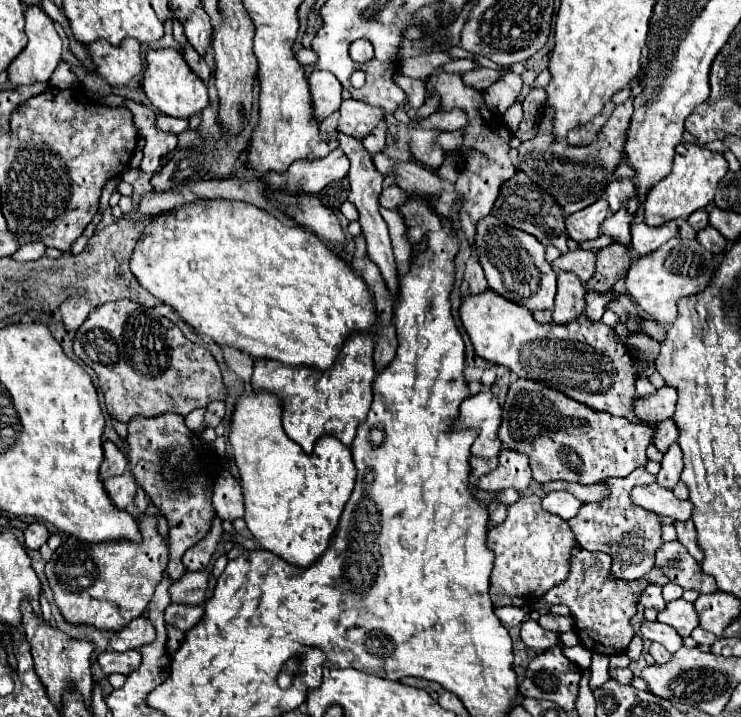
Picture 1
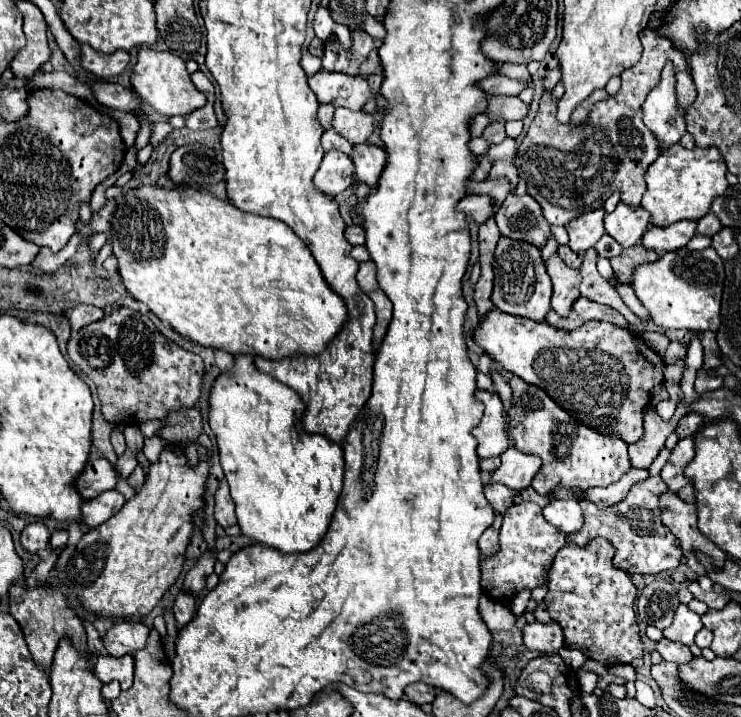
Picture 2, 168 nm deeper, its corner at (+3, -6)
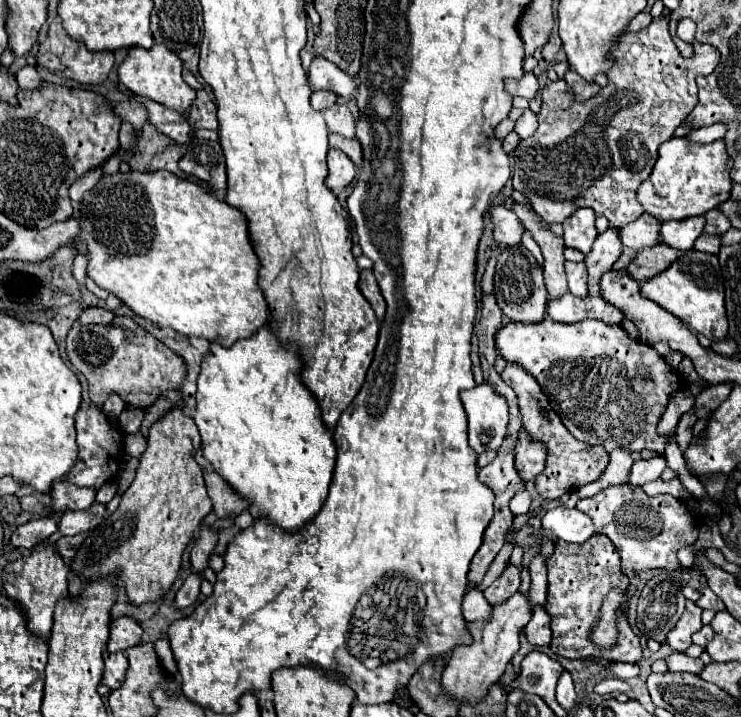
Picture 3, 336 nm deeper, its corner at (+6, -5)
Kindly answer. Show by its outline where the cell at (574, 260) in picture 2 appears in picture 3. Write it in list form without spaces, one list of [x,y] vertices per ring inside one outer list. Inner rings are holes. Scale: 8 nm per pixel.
[[[566,261],[566,275],[568,275],[568,289],[576,297],[588,297],[588,271],[584,263],[570,263]]]

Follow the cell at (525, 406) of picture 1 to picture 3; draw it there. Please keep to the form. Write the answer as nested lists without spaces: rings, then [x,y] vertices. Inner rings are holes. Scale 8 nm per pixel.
[[[508,363],[504,367],[504,371],[500,373],[500,377],[518,395],[518,405],[520,405],[524,429],[530,431],[532,439],[544,441],[546,449],[548,449],[546,469],[536,477],[536,491],[544,499],[560,499],[564,493],[568,493],[572,489],[578,489],[578,487],[582,487],[586,483],[596,481],[604,473],[604,469],[608,465],[608,453],[602,447],[592,447],[588,443],[582,443],[582,441],[574,439],[566,431],[566,427],[562,425],[562,421],[558,419],[558,415],[552,411],[552,407],[548,403],[548,397],[540,389],[538,381],[530,373],[526,373],[524,367],[520,367],[518,363]]]

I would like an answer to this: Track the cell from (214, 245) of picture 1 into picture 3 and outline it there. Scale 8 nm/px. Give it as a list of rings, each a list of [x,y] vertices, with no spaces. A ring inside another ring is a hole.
[[[118,171],[114,175],[102,175],[100,181],[88,193],[84,193],[84,197],[78,205],[76,219],[80,223],[80,239],[86,243],[86,257],[88,257],[86,275],[92,277],[98,287],[102,287],[108,293],[116,295],[124,305],[128,305],[140,317],[150,319],[152,323],[156,323],[160,327],[172,327],[174,331],[178,331],[186,337],[204,337],[208,341],[218,341],[226,347],[234,345],[240,339],[246,339],[248,335],[254,335],[256,329],[266,325],[266,321],[268,321],[268,303],[266,303],[264,293],[258,285],[260,263],[258,263],[258,257],[256,257],[254,249],[250,247],[250,237],[248,237],[248,231],[246,231],[246,219],[238,209],[230,207],[224,201],[218,201],[214,193],[202,189],[200,185],[196,185],[188,179],[180,179],[170,171],[154,171],[154,173],[148,173],[148,171],[144,171],[144,173],[140,173],[140,171],[122,173],[122,171]]]

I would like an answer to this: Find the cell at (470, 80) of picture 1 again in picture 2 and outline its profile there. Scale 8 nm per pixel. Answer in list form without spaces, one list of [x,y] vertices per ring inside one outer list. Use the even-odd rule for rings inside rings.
[[[493,74],[481,82],[477,82],[477,86],[485,92],[485,94],[505,94],[505,96],[517,96],[527,84],[525,82],[517,82],[517,80],[511,80],[507,76],[501,76],[501,74]]]

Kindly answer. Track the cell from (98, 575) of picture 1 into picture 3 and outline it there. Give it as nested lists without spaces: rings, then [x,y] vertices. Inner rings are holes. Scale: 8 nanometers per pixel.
[[[174,405],[150,427],[148,447],[140,457],[136,479],[122,495],[118,509],[88,533],[78,549],[72,561],[72,571],[78,577],[90,581],[116,573],[136,605],[158,601],[172,587],[186,545],[212,511],[202,469],[194,461],[198,449],[196,423],[182,413],[180,405]]]

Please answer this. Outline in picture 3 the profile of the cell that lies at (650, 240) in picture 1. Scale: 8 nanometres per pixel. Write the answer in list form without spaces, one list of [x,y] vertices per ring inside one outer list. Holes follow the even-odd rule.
[[[694,217],[694,219],[684,219],[684,221],[666,221],[662,223],[662,243],[678,249],[678,251],[688,251],[692,249],[694,241],[704,233],[704,217]]]

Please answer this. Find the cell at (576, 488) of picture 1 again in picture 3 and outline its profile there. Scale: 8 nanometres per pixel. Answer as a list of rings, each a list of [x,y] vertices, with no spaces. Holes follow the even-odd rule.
[[[652,457],[648,461],[640,459],[638,463],[634,463],[632,467],[632,475],[630,475],[630,485],[644,485],[648,481],[654,481],[660,477],[660,473],[664,471],[664,457]]]

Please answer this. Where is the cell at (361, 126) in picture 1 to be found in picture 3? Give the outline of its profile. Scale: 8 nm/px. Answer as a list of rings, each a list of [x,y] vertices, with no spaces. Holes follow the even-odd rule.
[[[334,105],[326,111],[322,111],[328,131],[344,135],[348,139],[354,137],[354,127],[356,127],[356,117],[350,113],[350,109],[346,105]]]

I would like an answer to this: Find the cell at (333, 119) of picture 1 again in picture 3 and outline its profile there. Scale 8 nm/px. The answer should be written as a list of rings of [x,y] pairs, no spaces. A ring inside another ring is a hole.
[[[316,89],[316,91],[312,93],[312,107],[318,109],[318,111],[322,111],[322,109],[326,109],[326,107],[332,107],[334,103],[336,103],[336,95],[334,95],[334,91]]]

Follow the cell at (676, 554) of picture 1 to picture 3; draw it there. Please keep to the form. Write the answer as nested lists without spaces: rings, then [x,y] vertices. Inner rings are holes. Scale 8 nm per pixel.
[[[710,587],[700,589],[700,599],[696,601],[700,609],[714,609],[714,611],[724,611],[724,603],[718,599],[718,595]]]

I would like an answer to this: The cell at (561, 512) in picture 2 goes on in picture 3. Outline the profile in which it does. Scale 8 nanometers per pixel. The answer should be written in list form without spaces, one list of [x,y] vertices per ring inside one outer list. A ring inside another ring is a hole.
[[[556,507],[548,511],[542,517],[542,527],[544,531],[556,535],[556,539],[568,541],[568,543],[586,543],[596,531],[594,523],[590,521],[588,515],[584,515],[578,509],[566,509],[566,507]]]

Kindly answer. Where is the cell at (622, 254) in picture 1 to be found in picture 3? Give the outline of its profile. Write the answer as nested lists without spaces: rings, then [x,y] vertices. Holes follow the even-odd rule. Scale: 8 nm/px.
[[[658,243],[654,247],[646,247],[644,251],[638,253],[634,263],[626,269],[638,283],[648,281],[650,277],[656,277],[660,271],[666,271],[682,253],[674,251],[672,247]]]

